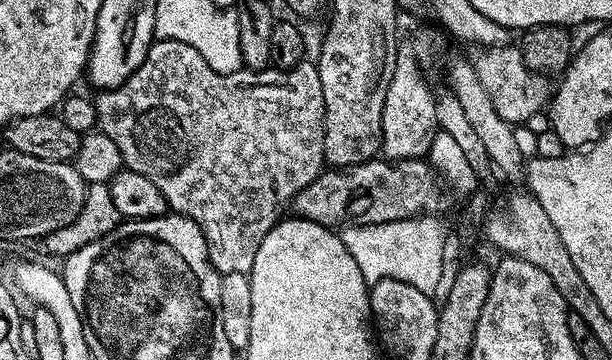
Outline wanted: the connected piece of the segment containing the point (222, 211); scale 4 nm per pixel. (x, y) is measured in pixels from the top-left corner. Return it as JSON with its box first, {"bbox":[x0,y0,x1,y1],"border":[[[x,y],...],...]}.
{"bbox":[93,39,325,276],"border":[[[160,39],[151,44],[147,50],[145,61],[135,70],[133,77],[125,80],[120,87],[108,87],[100,90],[96,95],[99,96],[94,96],[93,102],[98,126],[101,128],[102,134],[107,135],[109,141],[113,141],[113,145],[117,145],[123,158],[124,168],[149,177],[149,181],[153,181],[153,185],[157,185],[157,189],[161,189],[167,206],[172,212],[189,217],[194,221],[205,237],[211,263],[220,276],[227,273],[248,274],[251,272],[253,257],[257,257],[257,249],[261,249],[261,241],[265,241],[265,233],[269,233],[269,229],[275,227],[295,195],[301,193],[301,189],[305,189],[305,185],[312,183],[325,167],[323,158],[323,90],[321,89],[319,68],[314,62],[304,61],[290,69],[240,69],[231,75],[226,75],[213,70],[209,61],[205,61],[205,57],[201,57],[201,53],[197,49],[193,49],[193,45],[185,45],[185,41]]]}

